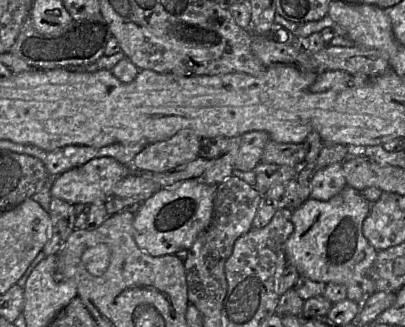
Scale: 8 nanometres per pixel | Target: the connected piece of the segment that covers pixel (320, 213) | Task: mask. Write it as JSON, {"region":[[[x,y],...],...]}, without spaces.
{"region":[[[348,185],[327,201],[308,198],[292,212],[294,230],[285,243],[287,263],[313,281],[346,286],[347,299],[363,303],[374,292],[370,268],[378,253],[362,233],[370,208],[362,193]]]}

